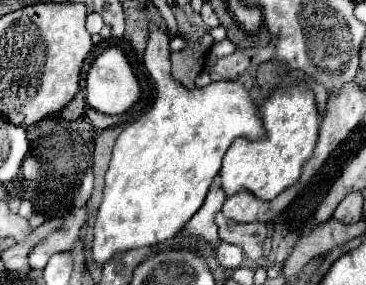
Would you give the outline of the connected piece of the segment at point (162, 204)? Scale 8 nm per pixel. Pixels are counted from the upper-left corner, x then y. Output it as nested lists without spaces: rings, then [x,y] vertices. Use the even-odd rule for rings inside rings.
[[[150,25],[150,39],[144,51],[144,65],[156,83],[156,101],[146,115],[126,125],[116,139],[112,161],[106,171],[104,195],[92,237],[92,257],[94,263],[100,267],[104,267],[118,253],[146,245],[158,245],[172,239],[186,225],[186,221],[190,221],[190,217],[202,207],[204,197],[216,173],[220,171],[222,157],[226,149],[232,145],[232,141],[236,137],[258,139],[264,133],[262,121],[258,117],[258,107],[250,99],[242,83],[216,81],[210,83],[208,87],[194,89],[186,89],[182,83],[178,83],[170,73],[168,43],[170,37],[162,33],[158,27]]]

